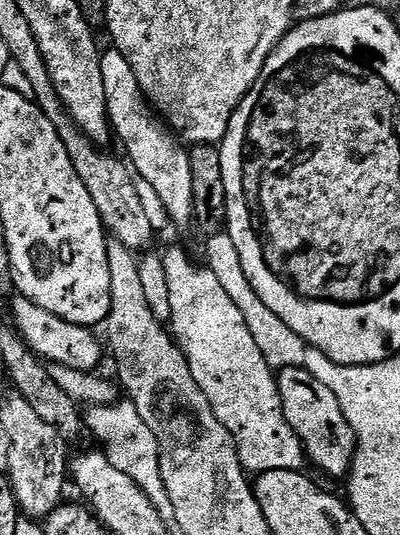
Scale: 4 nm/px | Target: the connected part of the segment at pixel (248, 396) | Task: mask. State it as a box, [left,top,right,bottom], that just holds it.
[163,248,306,474]

